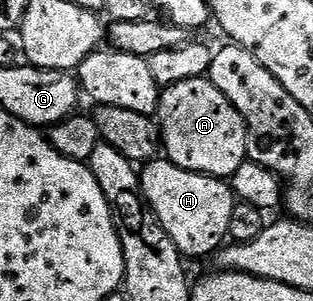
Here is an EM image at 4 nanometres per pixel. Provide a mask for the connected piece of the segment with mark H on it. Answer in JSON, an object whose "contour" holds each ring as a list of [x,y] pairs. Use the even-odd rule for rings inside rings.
{"contour":[[[168,158],[148,161],[140,173],[145,200],[153,207],[163,230],[167,230],[182,257],[212,257],[229,240],[235,197],[232,187],[224,179],[183,170]]]}

